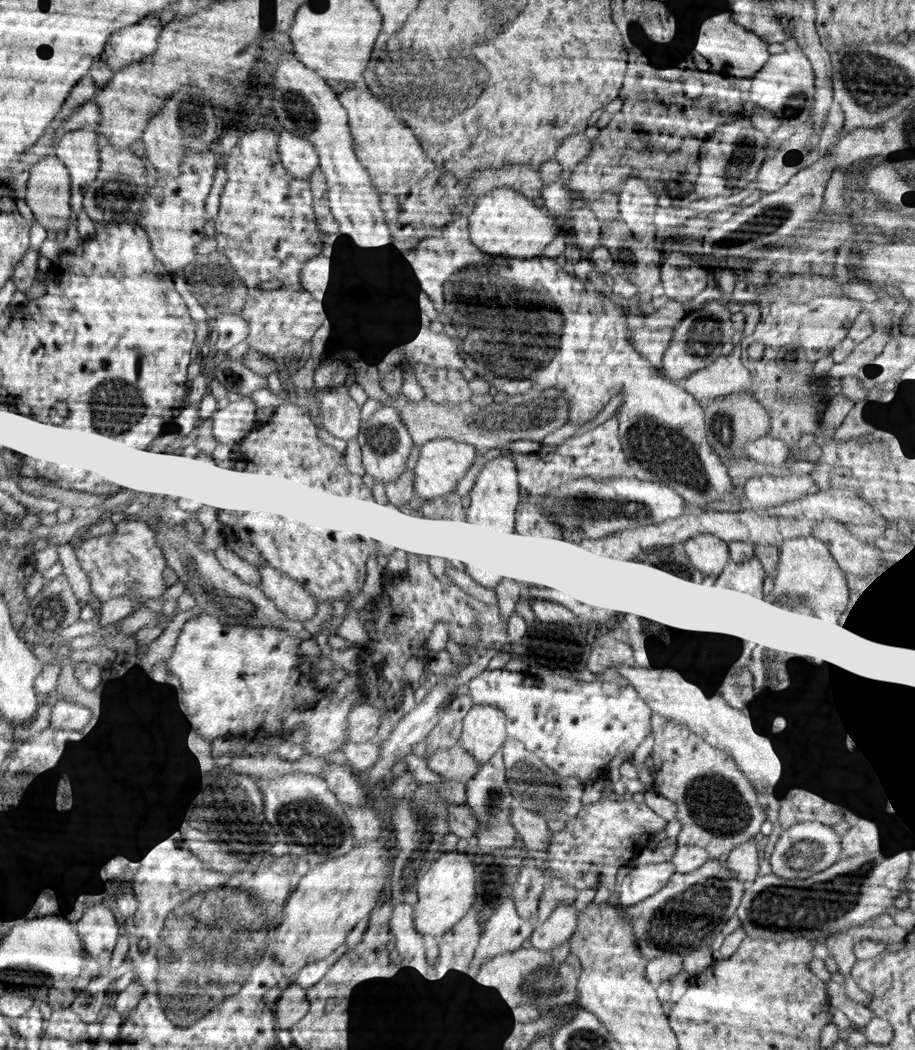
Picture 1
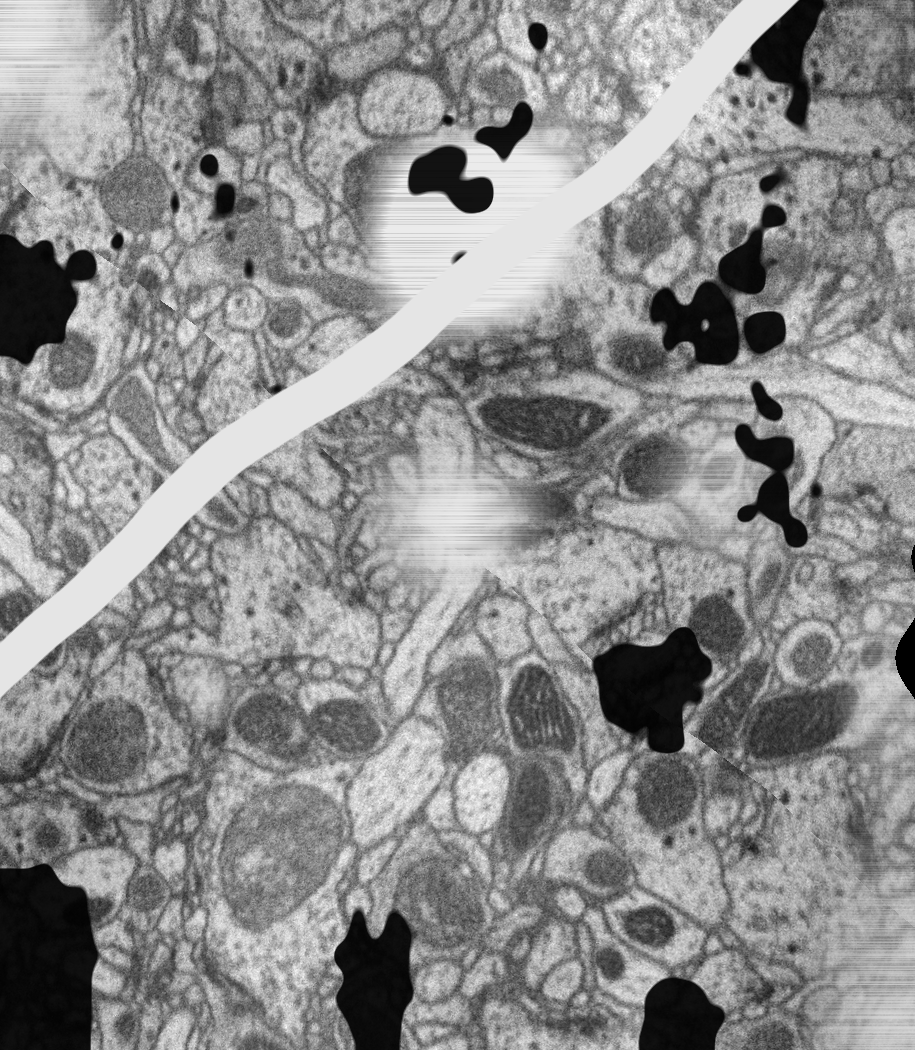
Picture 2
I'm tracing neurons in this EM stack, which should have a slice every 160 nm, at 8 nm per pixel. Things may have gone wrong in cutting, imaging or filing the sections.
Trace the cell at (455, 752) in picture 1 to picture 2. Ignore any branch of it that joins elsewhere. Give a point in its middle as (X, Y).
(457, 647)

